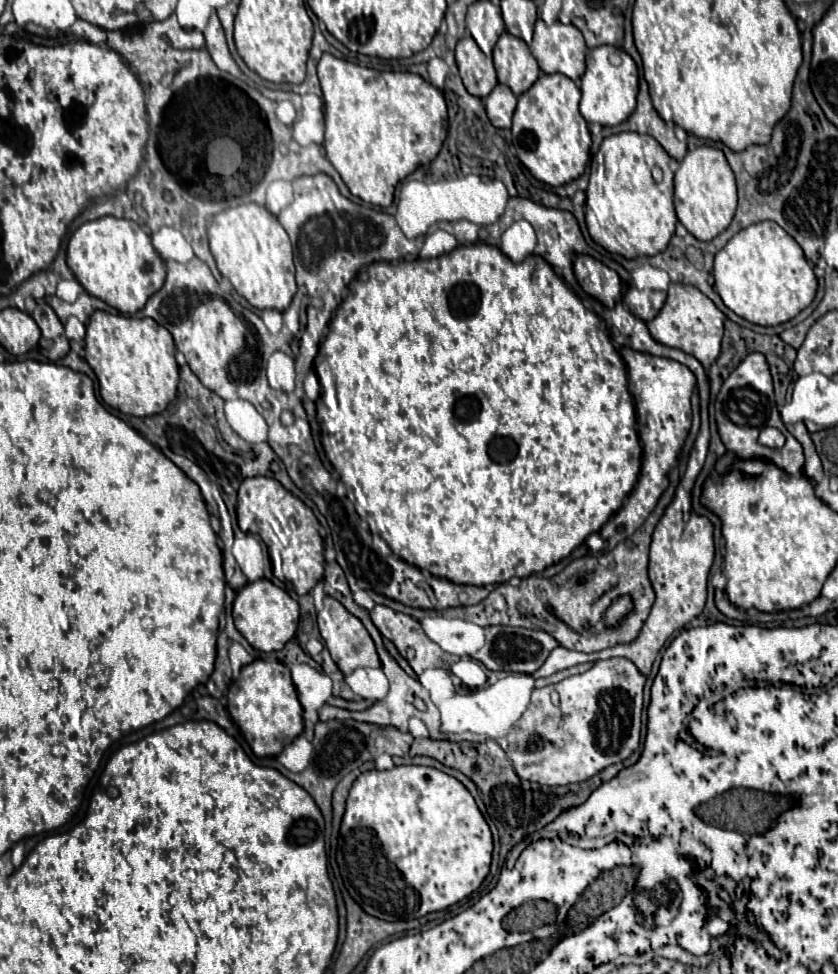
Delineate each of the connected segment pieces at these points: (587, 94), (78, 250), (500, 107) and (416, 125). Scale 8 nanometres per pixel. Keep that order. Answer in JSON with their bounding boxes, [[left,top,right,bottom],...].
[[579,46,639,126],[67,216,165,314],[485,84,517,128],[317,54,447,208]]

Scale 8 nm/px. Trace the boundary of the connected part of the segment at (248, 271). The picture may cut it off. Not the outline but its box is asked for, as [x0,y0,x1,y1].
[209,202,297,312]

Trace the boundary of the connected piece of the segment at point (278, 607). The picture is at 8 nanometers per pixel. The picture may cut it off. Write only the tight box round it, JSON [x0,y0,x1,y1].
[233,578,299,652]

